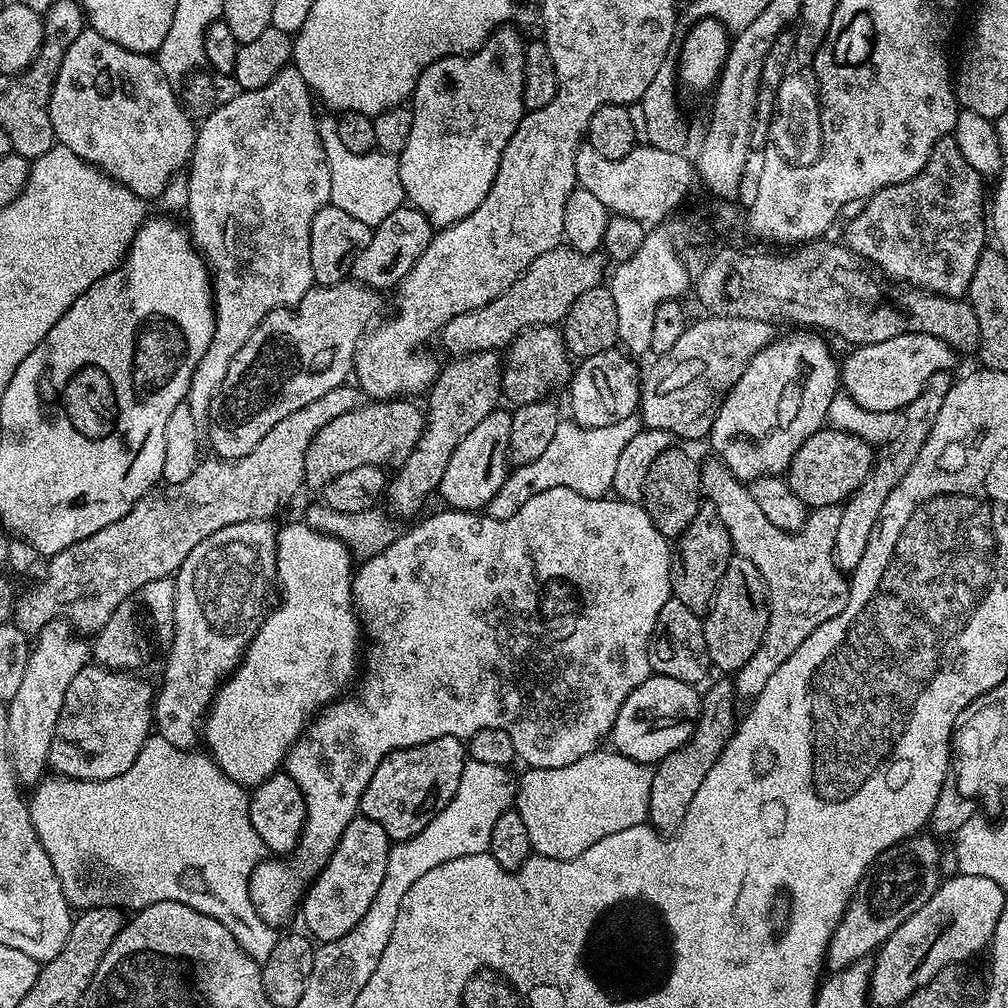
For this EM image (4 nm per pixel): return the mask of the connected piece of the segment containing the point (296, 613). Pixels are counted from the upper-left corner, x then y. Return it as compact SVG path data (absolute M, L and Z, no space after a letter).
M297 522L297 524L288 524L285 526L285 528L281 527L279 531L276 533L276 584L278 585L278 596L280 592L280 605L273 607L271 611L269 611L268 615L264 617L264 620L262 623L260 623L259 630L256 631L254 634L254 638L250 643L248 644L247 650L244 652L244 658L240 661L239 664L236 665L236 669L232 672L232 675L228 677L227 680L224 681L223 684L221 684L218 691L216 691L216 699L212 701L212 707L208 709L207 716L204 717L202 721L202 740L204 743L204 740L206 743L208 743L207 751L210 753L213 760L216 761L217 766L221 768L223 772L227 774L227 776L230 777L231 780L234 782L238 782L239 784L243 784L245 789L251 790L256 787L256 785L261 784L263 780L266 778L270 778L273 776L274 773L281 771L284 757L287 756L288 751L292 748L292 744L297 740L300 736L304 735L304 730L306 725L309 723L310 715L308 716L308 712L312 712L311 714L316 714L321 711L325 706L331 705L332 701L337 699L345 691L343 690L344 687L347 686L348 683L351 685L353 683L354 677L357 675L358 672L358 664L356 668L356 647L360 644L360 636L362 640L362 625L360 622L359 616L356 615L356 610L354 607L354 601L352 599L352 578L354 575L354 559L351 554L350 549L345 545L342 541L337 540L336 538L332 536L328 536L324 532L318 532L309 525L303 523L303 522Z

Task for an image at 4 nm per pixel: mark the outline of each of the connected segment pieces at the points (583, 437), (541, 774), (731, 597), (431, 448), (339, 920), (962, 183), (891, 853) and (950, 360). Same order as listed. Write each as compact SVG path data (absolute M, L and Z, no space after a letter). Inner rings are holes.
M639 415L622 418L622 422L614 422L614 426L597 428L583 428L572 419L565 419L538 460L517 466L509 473L498 494L488 504L487 513L495 520L513 517L534 494L553 489L554 486L566 486L582 497L603 499L611 491L615 466L626 442L630 442L641 427Z
M604 751L586 754L586 758L570 762L570 766L528 768L518 776L514 810L522 822L526 822L526 834L530 834L533 853L546 858L573 860L582 854L582 850L590 850L594 842L602 842L602 838L610 838L610 834L618 834L618 830L630 830L630 826L647 821L652 768L642 762L634 762L618 751Z
M733 555L726 566L726 574L722 574L722 582L718 582L716 597L703 621L711 667L721 668L724 674L739 672L746 662L750 662L754 650L758 650L768 625L768 593L762 574L758 574L758 566L754 566L750 558Z
M494 350L472 352L470 355L455 357L445 367L439 369L436 380L429 389L425 410L425 427L414 450L399 461L396 477L386 484L386 501L393 508L397 517L415 517L428 495L435 493L442 482L442 474L446 474L446 462L450 462L450 454L474 427L486 418L486 414L497 409L501 401L501 374L503 361L501 355Z
M358 814L350 826L346 826L334 854L330 854L322 871L311 877L304 894L303 927L313 941L320 944L334 942L358 926L362 914L370 910L370 902L374 900L374 894L378 894L378 886L382 886L382 878L386 876L389 847L386 830L382 830L378 822L370 822L370 818Z
M943 136L934 146L934 150L930 154L926 166L922 166L922 170L918 174L914 174L914 178L910 178L906 182L898 182L894 186L886 186L863 201L861 208L864 209L844 228L842 243L845 248L851 250L851 252L860 257L861 260L867 262L869 265L875 266L877 269L880 267L881 270L879 269L879 271L883 273L885 277L888 275L892 280L901 280L901 282L904 283L901 285L923 288L925 292L933 292L939 296L963 297L970 286L970 278L974 278L974 270L978 266L978 258L986 247L986 241L984 241L984 232L986 236L986 196L984 200L983 182L985 181L982 179L982 176L963 158L961 151L958 150L958 146L955 144L954 136Z
M917 834L908 836L905 840L900 840L894 846L890 846L872 865L868 868L868 873L858 882L854 894L844 911L844 917L840 919L839 926L834 930L834 934L828 943L828 954L826 964L833 973L840 972L849 967L856 960L865 959L873 953L914 910L918 910L934 894L934 890L940 885L942 873L940 873L940 848L937 837L931 834Z
M898 334L898 338L886 338L886 342L861 344L842 360L842 388L866 410L899 412L934 378L936 372L948 372L956 364L957 353L946 342L930 334Z

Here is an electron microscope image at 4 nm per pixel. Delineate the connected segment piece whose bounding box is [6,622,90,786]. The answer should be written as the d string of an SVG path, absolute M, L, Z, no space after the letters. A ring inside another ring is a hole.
M67 623L47 624L35 637L26 662L26 674L22 674L18 691L6 704L8 757L12 760L12 769L16 772L16 779L21 785L35 786L45 775L50 742L56 733L66 690L70 682L74 682L74 674L78 674L78 670L89 667L89 664L89 641L83 635L73 631Z

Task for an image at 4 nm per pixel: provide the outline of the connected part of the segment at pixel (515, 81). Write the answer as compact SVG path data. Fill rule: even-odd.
M501 26L488 37L475 52L462 56L447 56L436 60L418 78L416 89L410 97L414 114L414 126L410 126L410 138L401 150L401 184L407 203L424 213L433 229L449 228L454 222L474 214L482 206L482 198L490 194L498 166L502 162L502 150L518 130L524 117L524 49L526 40L513 26Z

